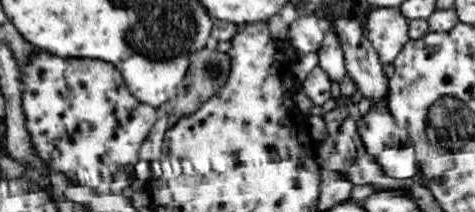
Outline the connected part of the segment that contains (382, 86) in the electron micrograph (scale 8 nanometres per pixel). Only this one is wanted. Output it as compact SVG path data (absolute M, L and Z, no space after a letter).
M349 16L336 19L335 30L341 41L347 75L356 83L357 90L370 100L371 106L387 102L389 78L376 49L362 35L362 26Z

